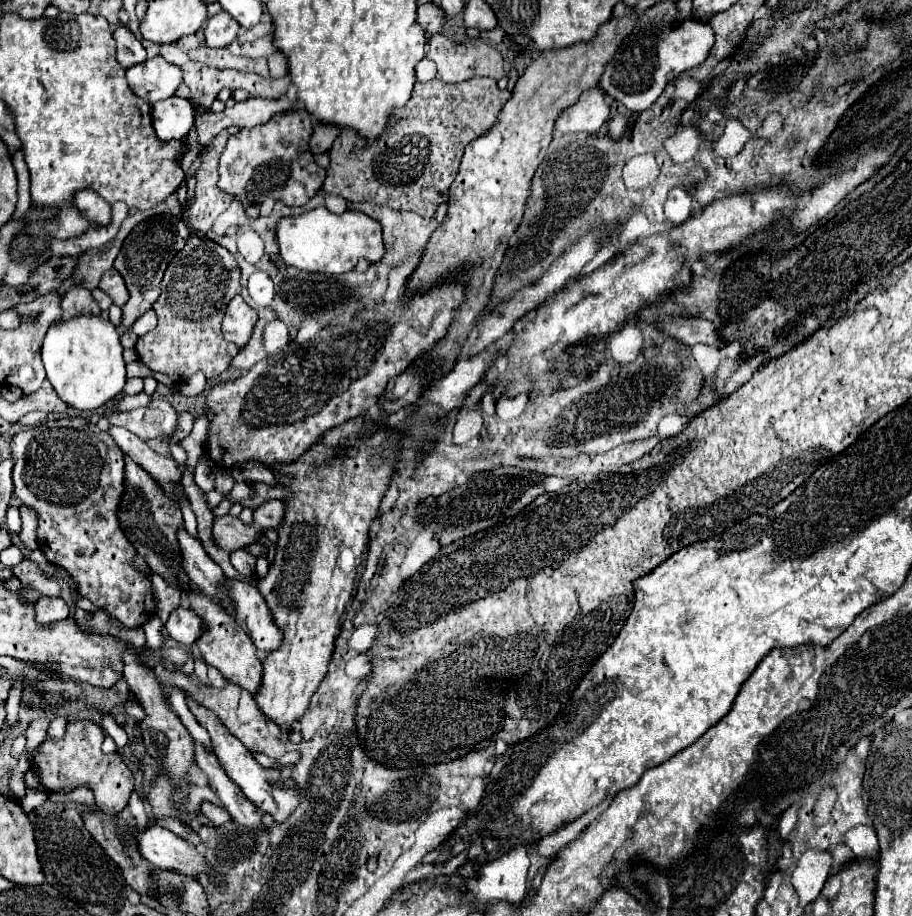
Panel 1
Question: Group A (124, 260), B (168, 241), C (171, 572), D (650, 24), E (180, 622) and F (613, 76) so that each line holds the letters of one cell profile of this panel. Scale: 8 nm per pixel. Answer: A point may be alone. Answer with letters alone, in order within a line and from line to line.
A B
C
D F
E

